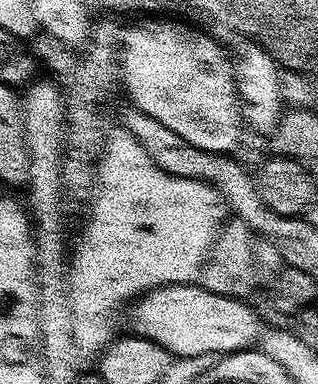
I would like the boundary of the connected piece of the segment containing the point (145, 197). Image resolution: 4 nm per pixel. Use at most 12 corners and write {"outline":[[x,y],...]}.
{"outline":[[107,134],[69,261],[76,350],[186,285],[225,224],[213,184]]}

